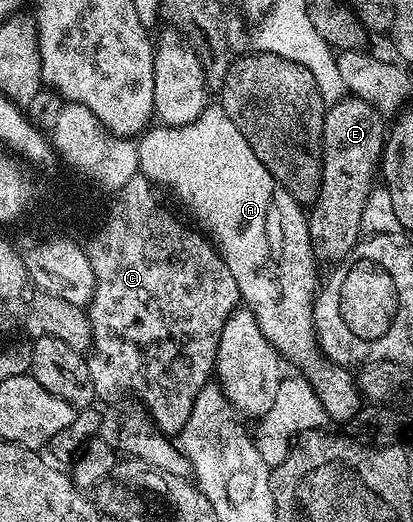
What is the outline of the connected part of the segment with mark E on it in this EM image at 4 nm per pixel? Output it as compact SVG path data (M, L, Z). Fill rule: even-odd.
M344 97L325 110L324 124L322 125L324 156L322 157L320 195L310 211L312 250L315 251L317 260L347 260L362 238L363 209L365 209L367 198L370 197L374 188L372 178L377 178L380 157L384 154L384 140L386 138L386 123L384 127L384 121L386 121L385 116L380 114L375 107L366 100L355 97Z

